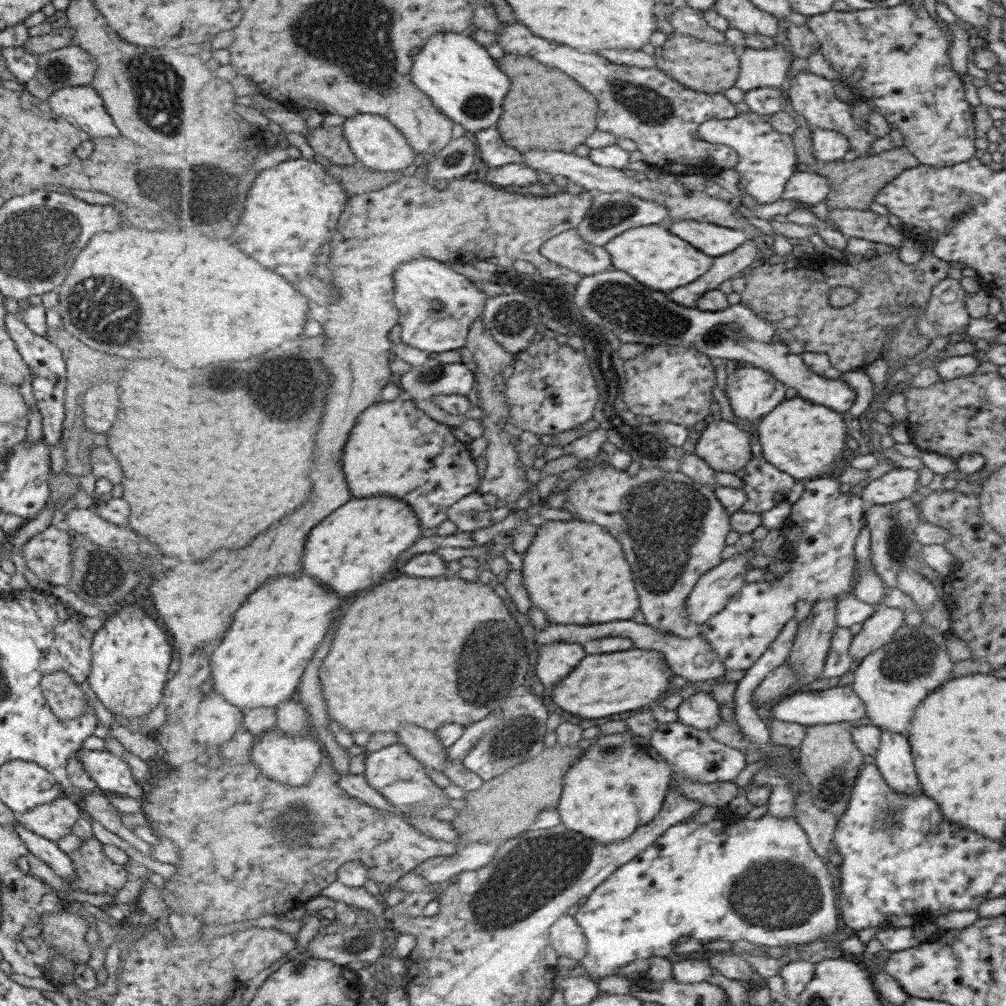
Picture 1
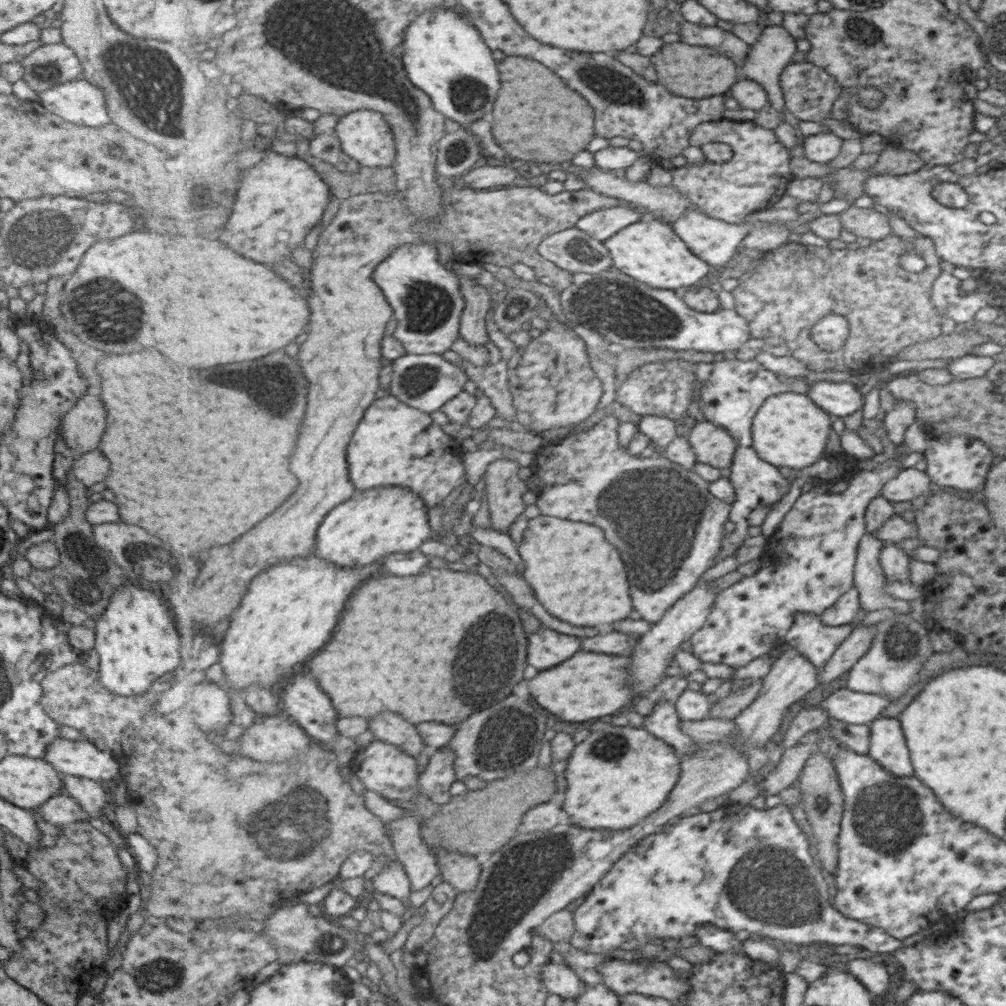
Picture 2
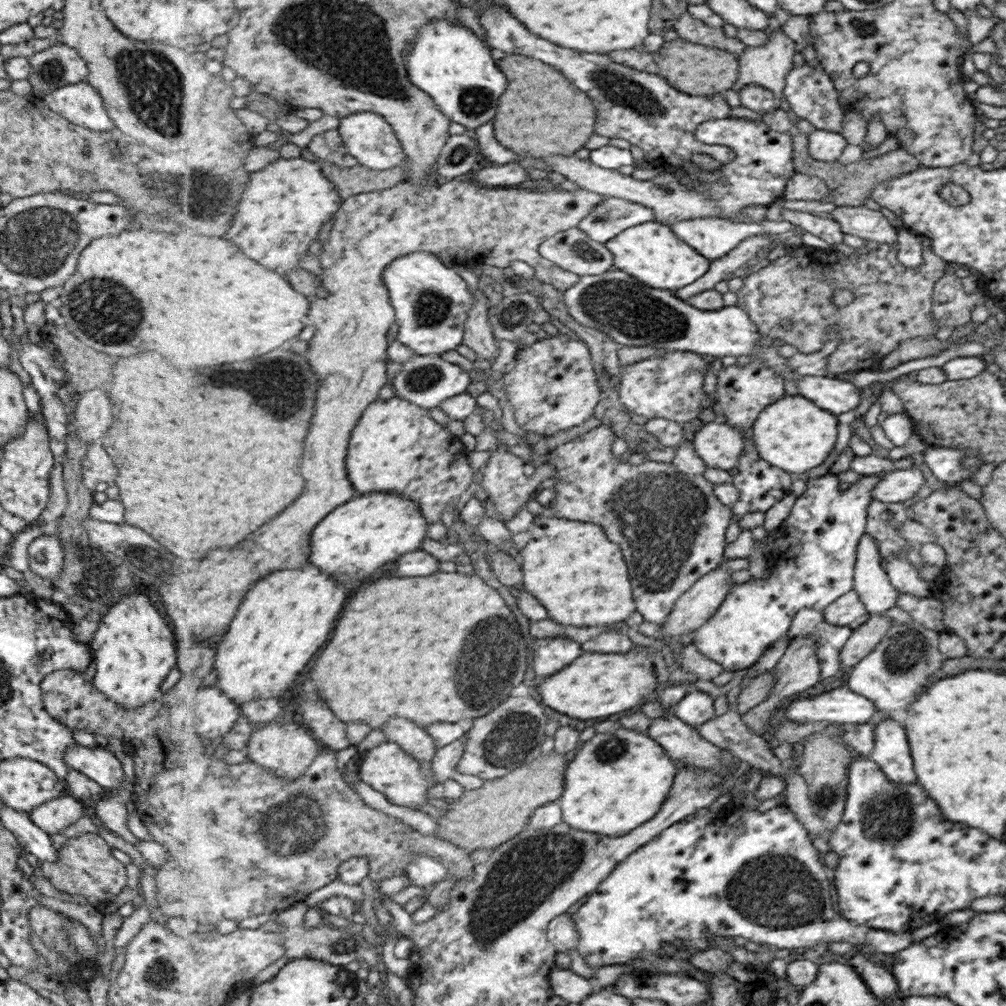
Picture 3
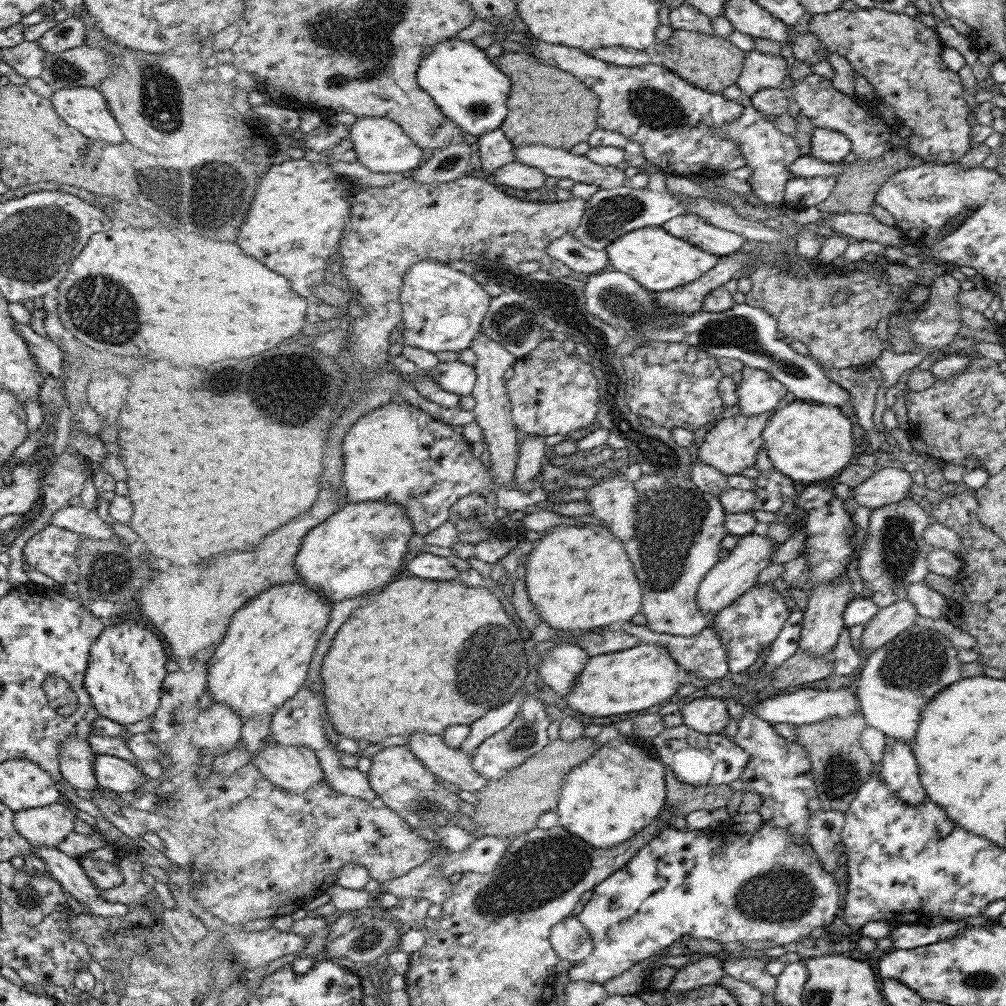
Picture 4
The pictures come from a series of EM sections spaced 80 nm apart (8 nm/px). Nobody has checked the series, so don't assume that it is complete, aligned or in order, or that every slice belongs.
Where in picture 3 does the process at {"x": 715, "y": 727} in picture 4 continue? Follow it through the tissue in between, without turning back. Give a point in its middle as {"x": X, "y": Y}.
{"x": 698, "y": 709}

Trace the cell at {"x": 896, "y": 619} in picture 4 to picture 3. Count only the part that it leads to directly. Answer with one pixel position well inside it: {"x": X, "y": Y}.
{"x": 860, "y": 642}

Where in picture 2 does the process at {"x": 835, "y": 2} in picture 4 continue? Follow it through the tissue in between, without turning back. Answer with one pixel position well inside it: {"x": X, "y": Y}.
{"x": 801, "y": 0}

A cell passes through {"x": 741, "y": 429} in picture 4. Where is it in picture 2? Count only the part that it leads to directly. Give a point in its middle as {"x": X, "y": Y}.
{"x": 714, "y": 447}

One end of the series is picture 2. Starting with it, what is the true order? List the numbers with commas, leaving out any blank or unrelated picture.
2, 3, 1, 4

